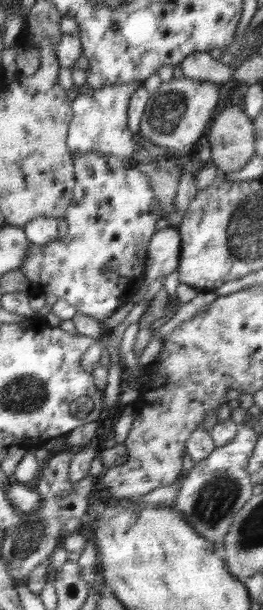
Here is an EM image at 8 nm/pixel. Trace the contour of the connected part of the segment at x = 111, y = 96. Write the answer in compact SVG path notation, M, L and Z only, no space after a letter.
M134 81L94 90L80 90L79 95L71 102L74 116L71 118L66 137L67 147L74 157L97 152L131 160L135 152L140 150L141 144L135 141L132 131L128 128L128 107L130 97L142 84L143 82Z

